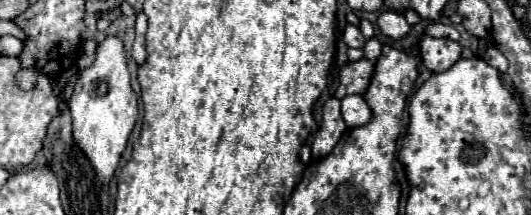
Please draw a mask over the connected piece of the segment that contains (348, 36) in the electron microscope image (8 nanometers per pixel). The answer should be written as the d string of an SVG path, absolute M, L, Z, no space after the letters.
M348 25L346 31L344 31L344 43L346 43L348 47L352 47L352 49L362 49L364 43L366 43L366 39L362 37L362 33L360 33L358 27Z

